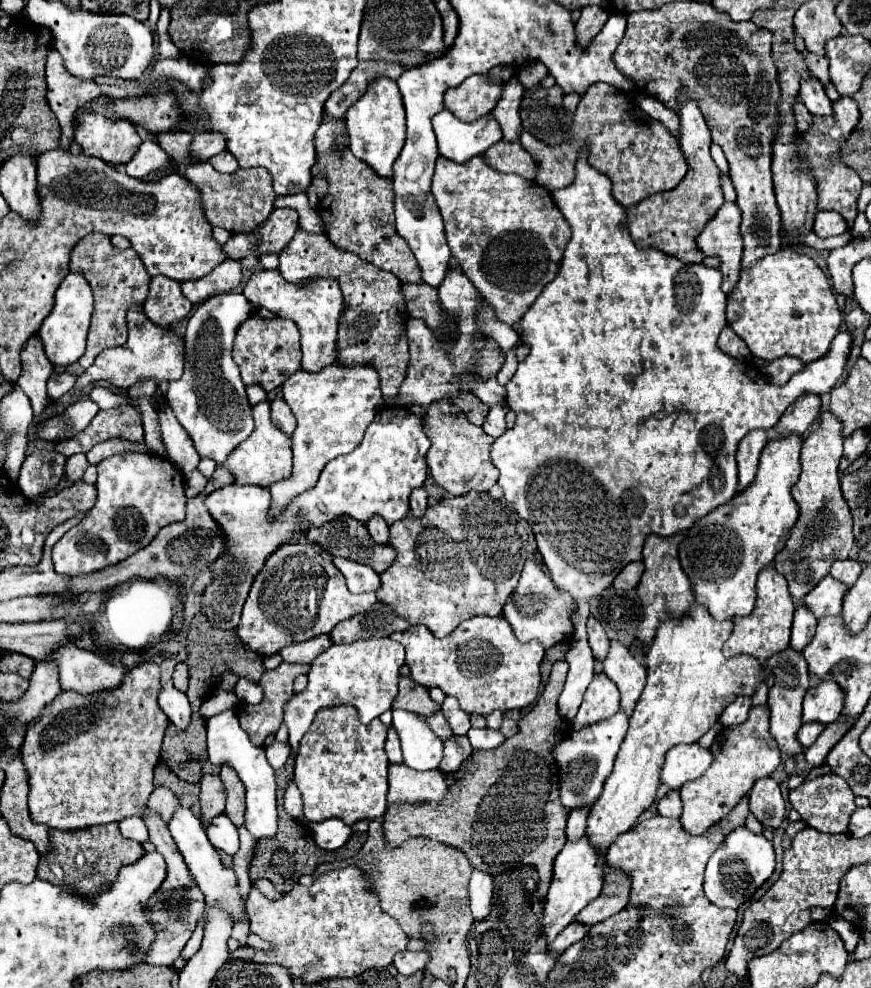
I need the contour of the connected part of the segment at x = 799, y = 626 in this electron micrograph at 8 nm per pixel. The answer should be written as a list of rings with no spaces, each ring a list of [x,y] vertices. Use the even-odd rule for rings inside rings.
[[[797,606],[795,620],[793,620],[793,632],[791,632],[791,644],[789,646],[793,650],[797,650],[797,652],[803,652],[803,648],[815,636],[815,626],[817,626],[815,616],[805,606]]]

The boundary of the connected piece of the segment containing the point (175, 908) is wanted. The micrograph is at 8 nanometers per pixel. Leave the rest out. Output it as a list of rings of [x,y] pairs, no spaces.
[[[149,810],[147,816],[143,816],[147,828],[149,828],[149,842],[155,846],[155,850],[159,854],[163,854],[165,862],[167,862],[167,878],[161,884],[161,888],[153,894],[153,900],[149,900],[149,908],[145,910],[147,916],[151,918],[151,922],[157,928],[157,940],[153,942],[147,962],[153,966],[171,966],[173,960],[181,954],[181,950],[185,948],[187,940],[191,938],[199,916],[205,912],[205,896],[201,896],[201,890],[197,888],[197,884],[193,882],[193,878],[189,876],[187,864],[183,862],[181,852],[177,850],[167,824],[161,820],[159,814],[155,814],[153,810]]]

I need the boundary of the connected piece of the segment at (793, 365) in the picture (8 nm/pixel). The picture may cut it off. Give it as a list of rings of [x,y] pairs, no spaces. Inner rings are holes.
[[[783,356],[783,358],[775,358],[771,362],[767,362],[767,376],[769,376],[769,382],[777,384],[777,386],[783,386],[789,382],[789,378],[797,372],[801,372],[805,364],[799,360],[799,358],[793,358],[793,356]]]

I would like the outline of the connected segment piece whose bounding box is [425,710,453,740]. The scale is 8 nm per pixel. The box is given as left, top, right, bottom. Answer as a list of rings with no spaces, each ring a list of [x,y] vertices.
[[[437,710],[437,712],[431,714],[431,716],[425,716],[425,722],[431,726],[431,730],[433,730],[441,740],[447,740],[447,738],[453,736],[453,732],[451,732],[451,728],[449,728],[449,724],[447,724],[447,720],[445,720],[445,716],[443,716],[441,710]]]

